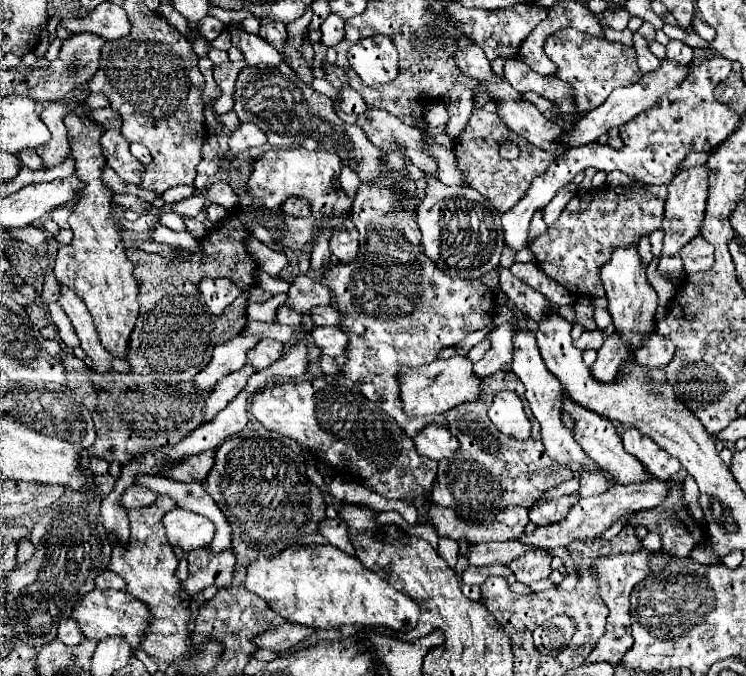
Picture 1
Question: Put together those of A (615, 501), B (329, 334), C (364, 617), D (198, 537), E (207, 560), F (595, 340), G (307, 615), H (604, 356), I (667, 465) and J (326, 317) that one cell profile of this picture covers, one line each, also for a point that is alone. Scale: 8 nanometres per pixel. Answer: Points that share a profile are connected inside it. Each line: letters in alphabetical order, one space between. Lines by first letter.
A
B
C G
D
E
F
H
I
J

